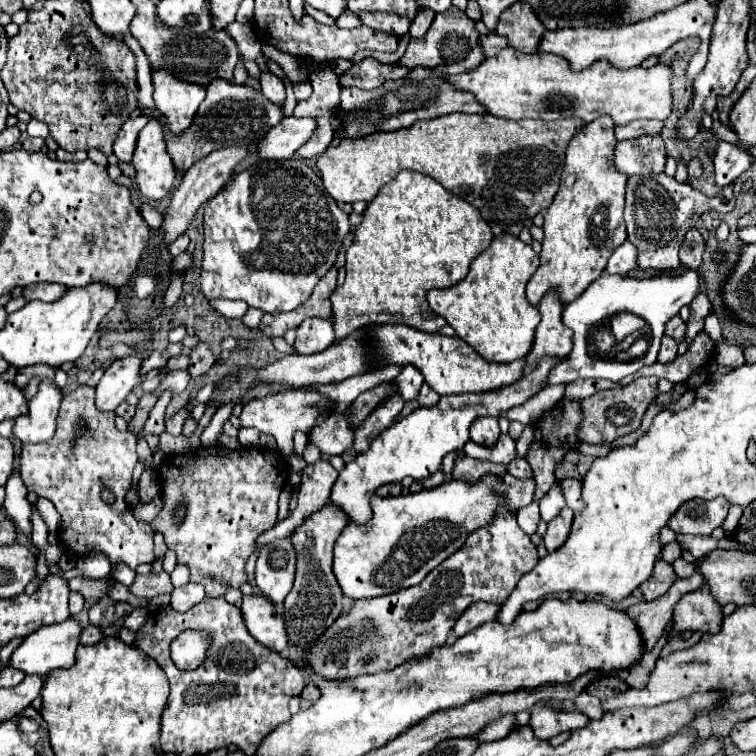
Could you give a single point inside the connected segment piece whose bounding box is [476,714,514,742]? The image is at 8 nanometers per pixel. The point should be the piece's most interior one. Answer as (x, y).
(498, 729)

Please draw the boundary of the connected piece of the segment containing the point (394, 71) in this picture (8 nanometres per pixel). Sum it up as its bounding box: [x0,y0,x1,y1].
[340,58,410,90]

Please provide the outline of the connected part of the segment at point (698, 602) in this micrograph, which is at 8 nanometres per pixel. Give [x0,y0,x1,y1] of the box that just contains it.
[670,588,722,636]

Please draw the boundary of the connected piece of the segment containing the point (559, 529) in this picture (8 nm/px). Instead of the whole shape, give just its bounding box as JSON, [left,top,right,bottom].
[544,508,574,552]

